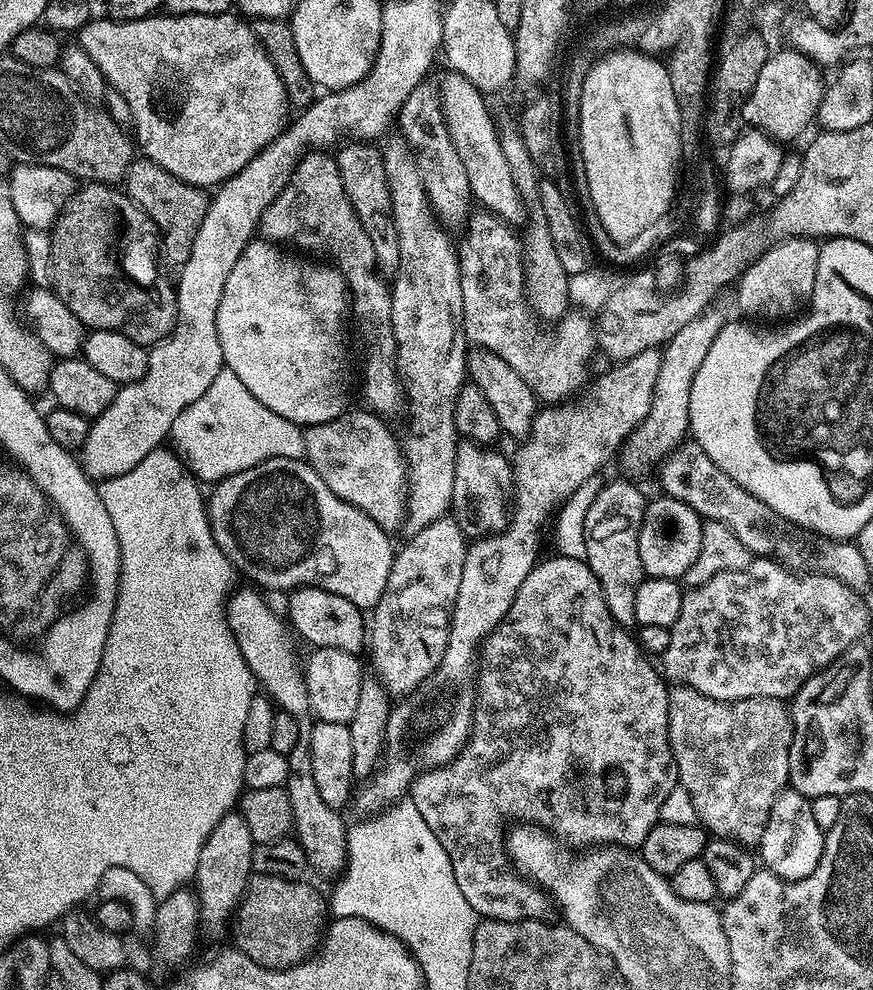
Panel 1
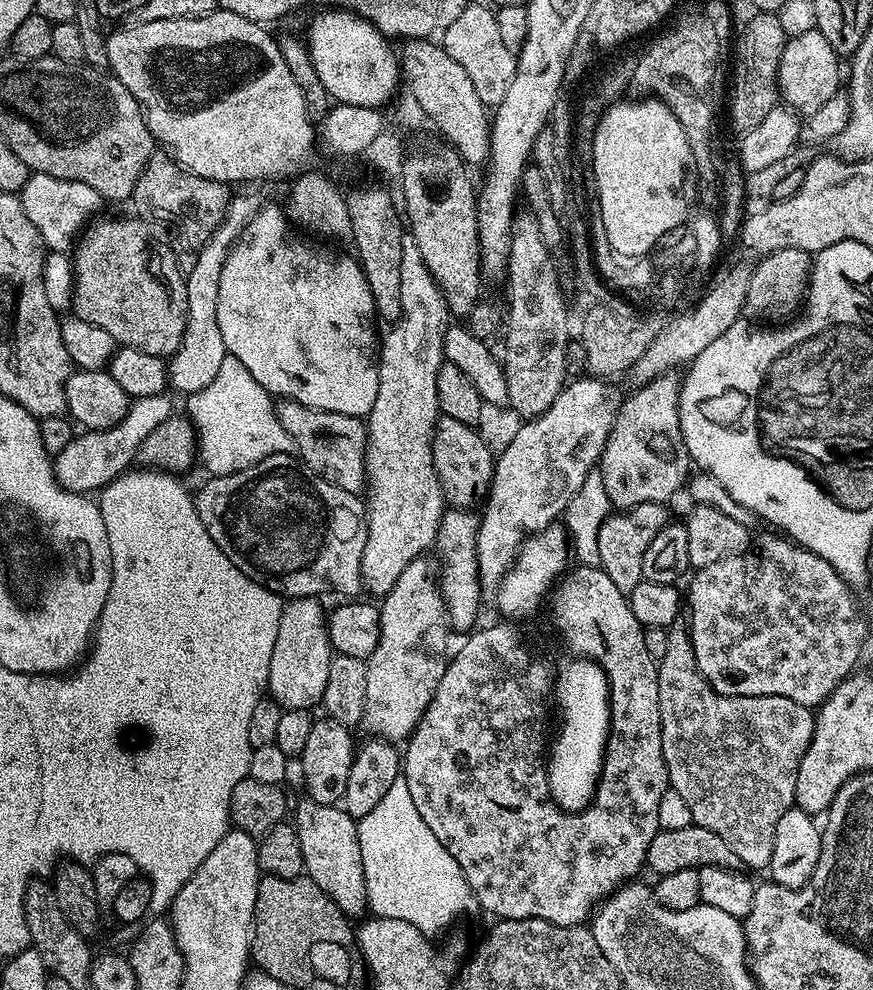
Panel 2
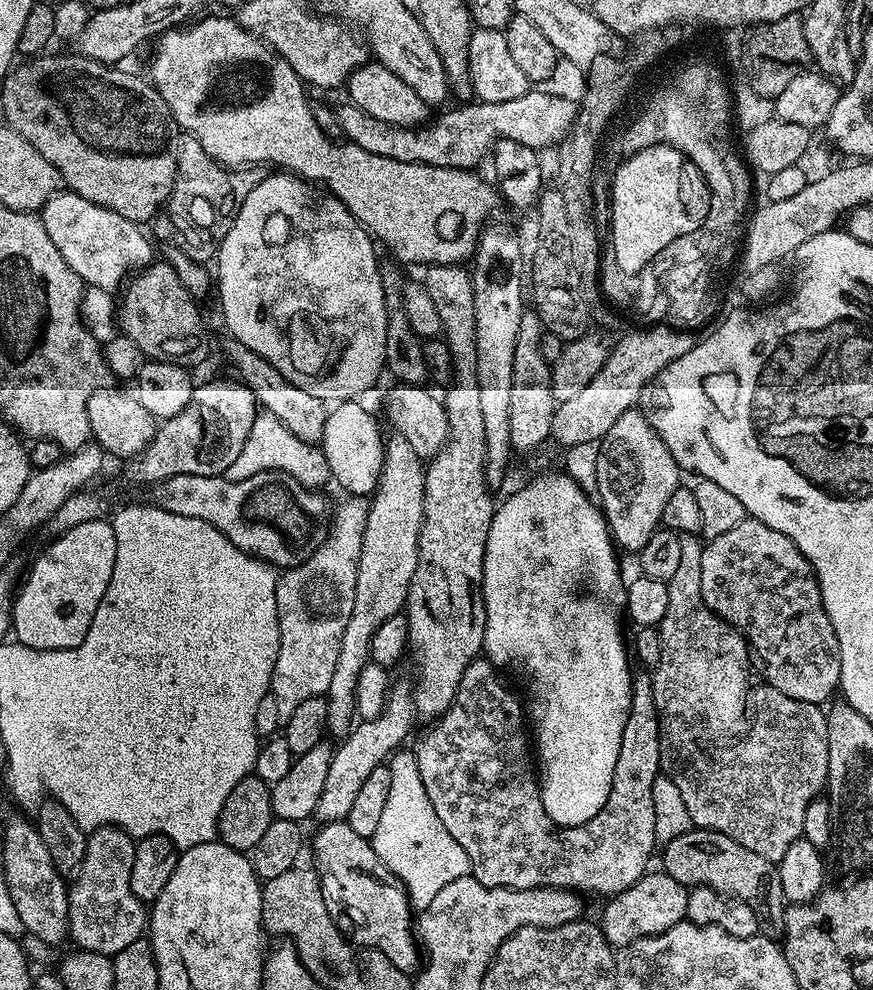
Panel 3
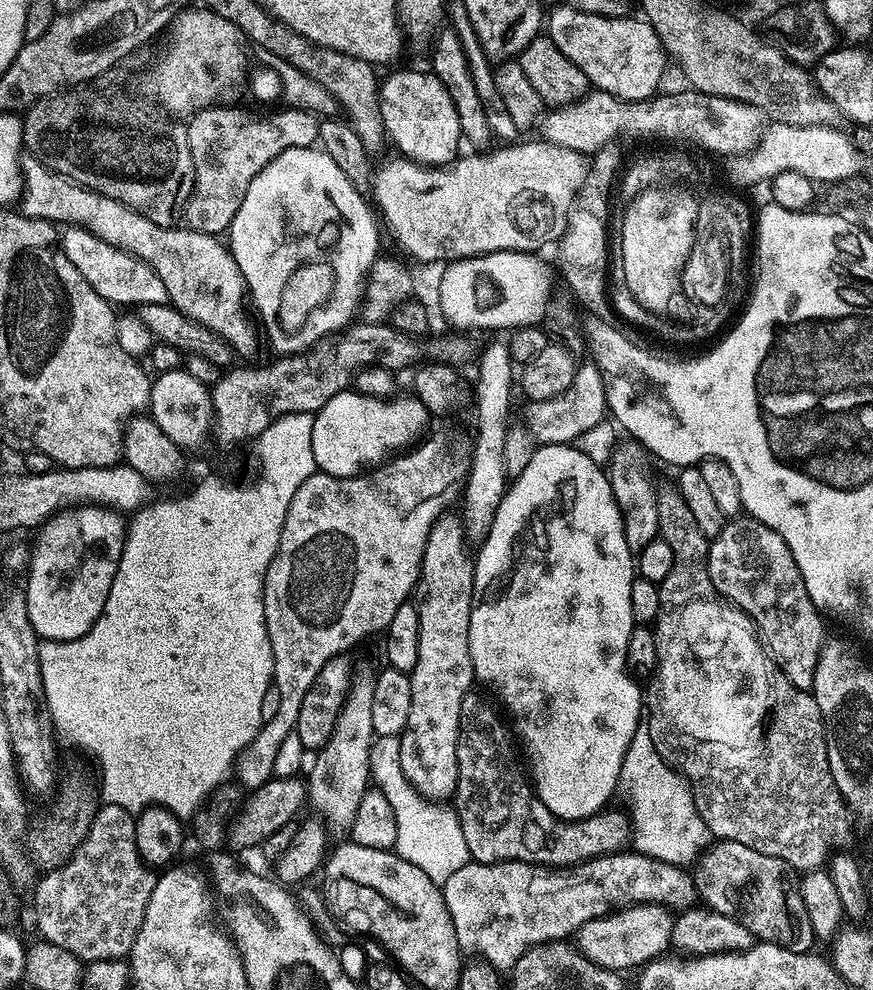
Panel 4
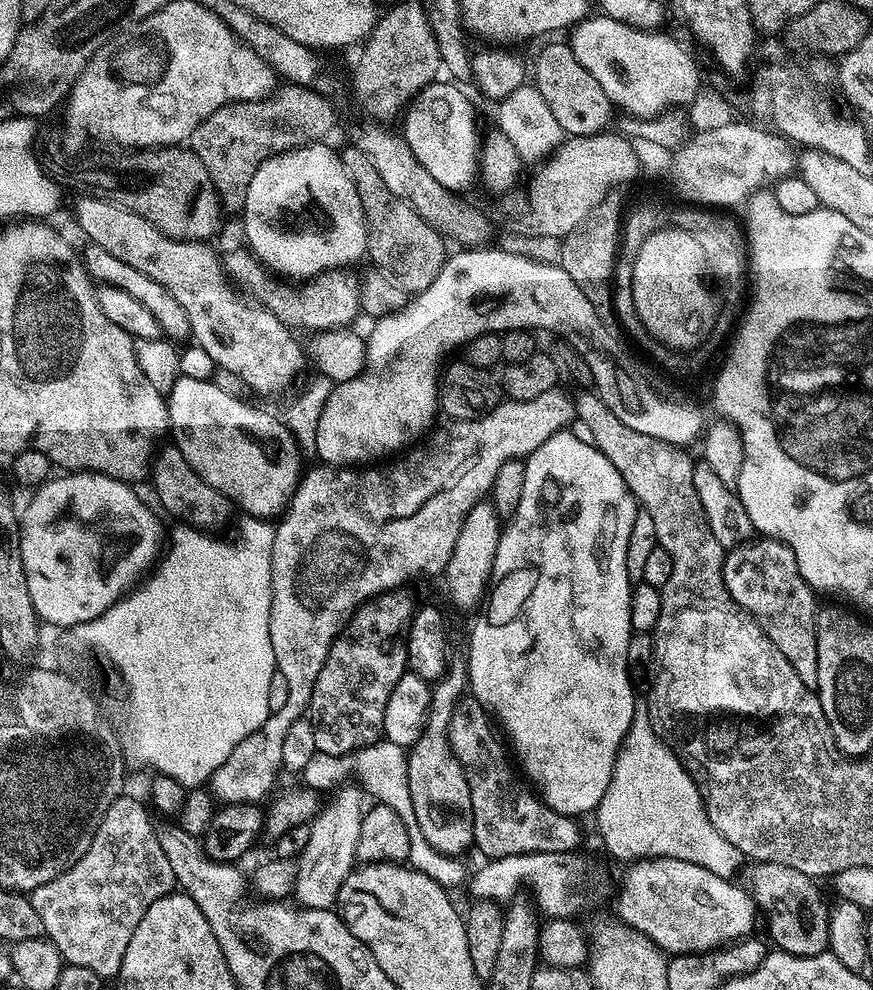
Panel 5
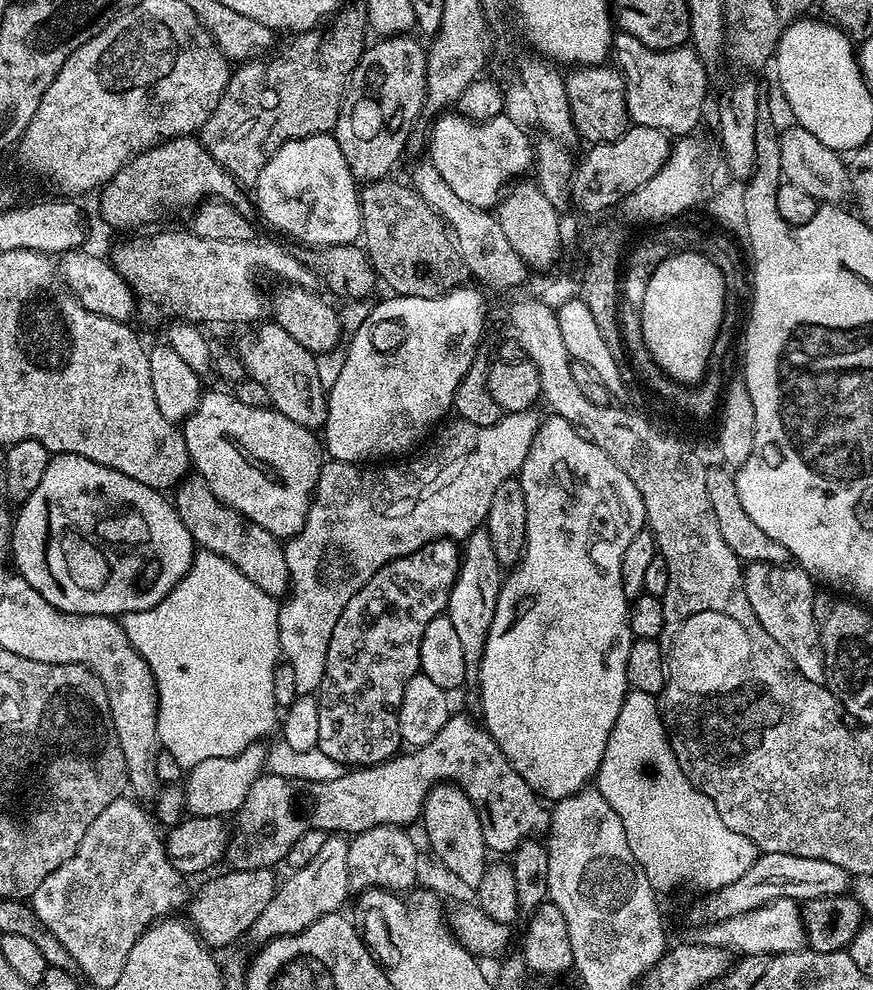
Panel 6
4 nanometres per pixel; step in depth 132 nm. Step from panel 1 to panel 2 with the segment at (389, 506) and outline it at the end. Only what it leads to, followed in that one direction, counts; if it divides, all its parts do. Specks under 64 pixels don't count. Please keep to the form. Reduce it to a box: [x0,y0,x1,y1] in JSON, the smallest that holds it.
[275,399,368,494]

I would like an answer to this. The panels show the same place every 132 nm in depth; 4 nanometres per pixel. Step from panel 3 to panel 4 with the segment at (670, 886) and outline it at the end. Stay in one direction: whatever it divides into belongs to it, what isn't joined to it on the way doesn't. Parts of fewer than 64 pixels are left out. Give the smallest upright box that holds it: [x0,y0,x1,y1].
[574,904,673,973]

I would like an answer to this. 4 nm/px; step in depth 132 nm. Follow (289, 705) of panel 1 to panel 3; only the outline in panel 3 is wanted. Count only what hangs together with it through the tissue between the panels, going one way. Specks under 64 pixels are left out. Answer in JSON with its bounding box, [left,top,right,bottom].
[310,820,422,973]

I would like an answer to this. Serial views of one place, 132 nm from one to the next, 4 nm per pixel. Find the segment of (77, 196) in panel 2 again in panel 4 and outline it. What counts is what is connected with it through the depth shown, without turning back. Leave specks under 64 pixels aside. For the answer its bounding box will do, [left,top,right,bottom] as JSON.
[59,226,169,306]

